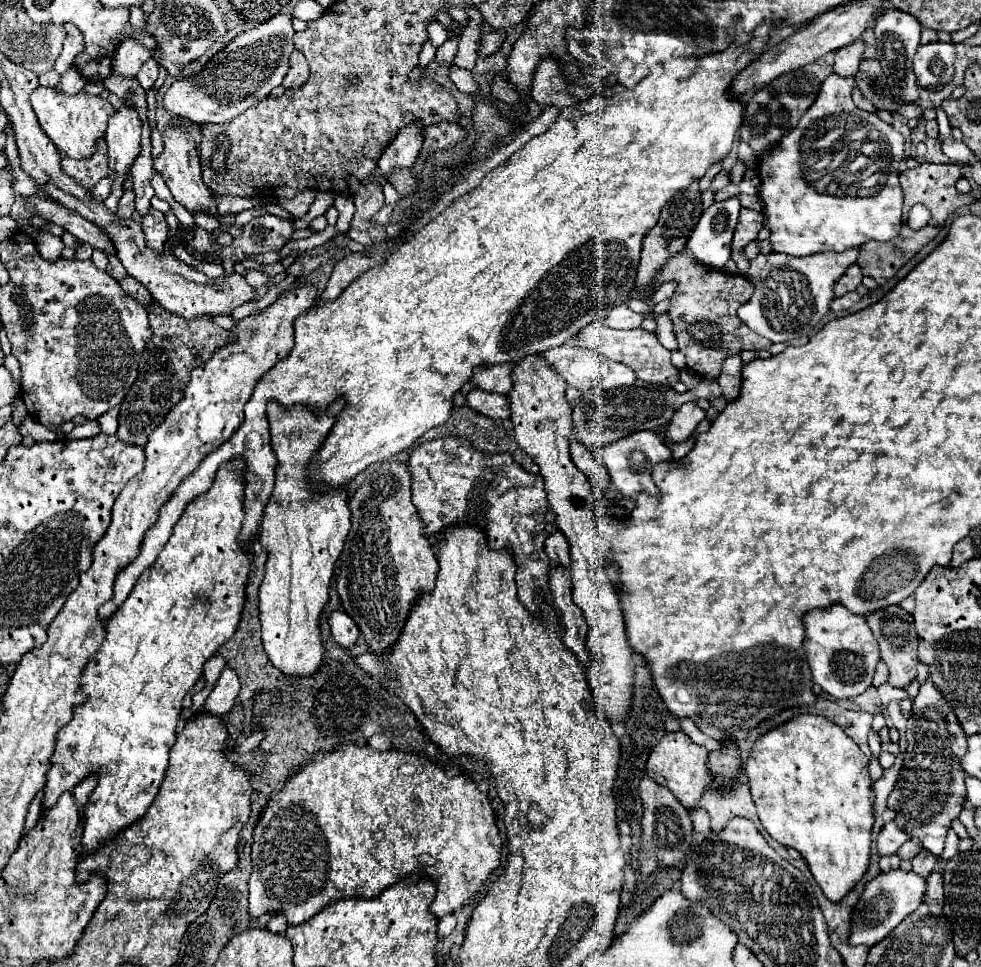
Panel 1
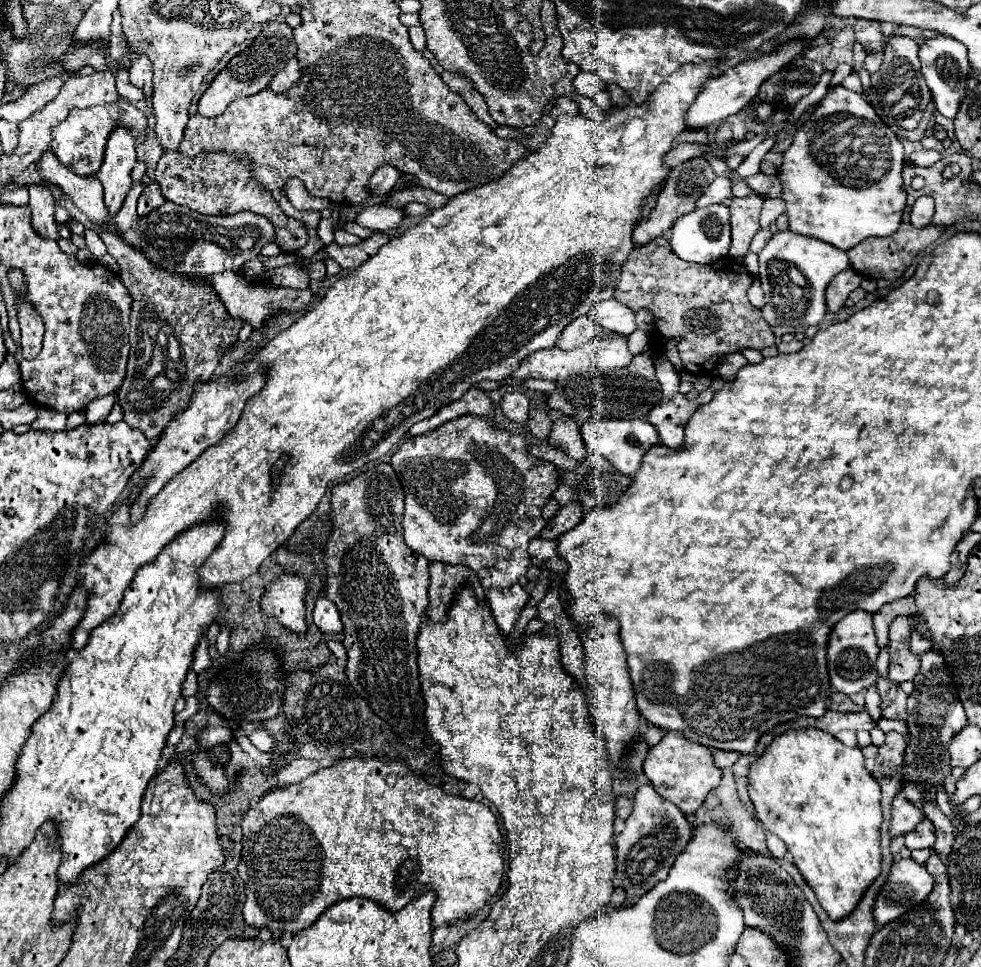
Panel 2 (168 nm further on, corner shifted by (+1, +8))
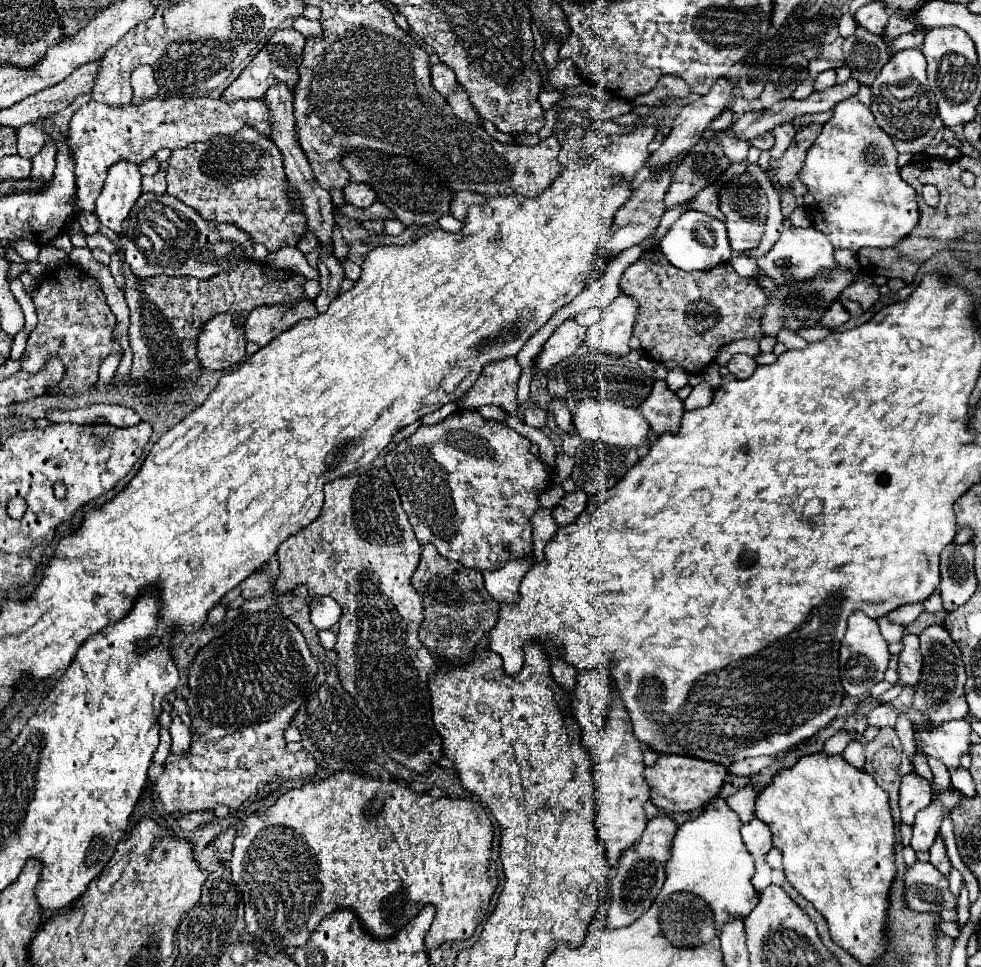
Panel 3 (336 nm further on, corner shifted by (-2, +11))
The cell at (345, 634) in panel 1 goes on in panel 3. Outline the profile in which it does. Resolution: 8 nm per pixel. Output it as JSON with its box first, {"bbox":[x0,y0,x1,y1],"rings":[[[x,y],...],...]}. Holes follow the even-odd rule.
{"bbox":[310,596,340,630],"rings":[[[322,596],[312,604],[310,614],[312,614],[312,624],[318,630],[332,628],[340,620],[340,604],[330,596]]]}

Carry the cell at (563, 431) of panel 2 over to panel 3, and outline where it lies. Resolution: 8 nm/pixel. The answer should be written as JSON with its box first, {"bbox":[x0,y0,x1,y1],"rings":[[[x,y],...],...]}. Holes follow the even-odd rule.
{"bbox":[548,398,572,432],"rings":[[[552,398],[548,402],[548,410],[552,412],[552,416],[554,416],[554,420],[562,432],[572,430],[572,412],[568,410],[568,404],[564,402],[564,398]]]}

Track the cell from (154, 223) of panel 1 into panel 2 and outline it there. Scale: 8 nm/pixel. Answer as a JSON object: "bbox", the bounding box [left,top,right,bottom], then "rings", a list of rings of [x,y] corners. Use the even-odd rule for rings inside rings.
{"bbox":[137,185,165,217],"rings":[[[147,185],[139,197],[139,203],[137,203],[137,213],[139,217],[141,215],[149,215],[149,211],[155,211],[157,207],[161,207],[161,203],[165,203],[165,197],[159,189],[159,185]]]}

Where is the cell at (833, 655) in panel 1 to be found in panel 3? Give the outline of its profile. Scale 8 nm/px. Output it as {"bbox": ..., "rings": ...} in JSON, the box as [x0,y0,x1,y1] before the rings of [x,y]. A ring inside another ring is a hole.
{"bbox":[840,612,888,698],"rings":[[[852,612],[848,618],[848,630],[840,646],[840,678],[848,696],[864,698],[870,694],[872,686],[884,680],[884,672],[888,668],[888,644],[882,638],[876,620],[868,618],[864,612]]]}

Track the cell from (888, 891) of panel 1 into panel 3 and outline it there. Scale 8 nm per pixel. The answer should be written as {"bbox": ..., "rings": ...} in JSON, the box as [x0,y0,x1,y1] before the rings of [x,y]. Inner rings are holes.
{"bbox":[906,862,958,912],"rings":[[[916,862],[906,872],[906,904],[916,912],[956,910],[958,898],[948,888],[948,878],[930,862]]]}

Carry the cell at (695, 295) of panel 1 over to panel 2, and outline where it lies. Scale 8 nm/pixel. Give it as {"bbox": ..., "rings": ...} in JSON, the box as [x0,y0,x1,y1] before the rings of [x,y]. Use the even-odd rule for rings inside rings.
{"bbox":[615,237,775,375],"rings":[[[657,237],[645,247],[635,247],[623,265],[615,299],[629,309],[651,309],[659,335],[679,337],[679,355],[683,367],[693,375],[713,371],[723,355],[737,353],[743,347],[765,349],[775,343],[775,335],[759,309],[747,299],[753,275],[732,258],[720,259],[711,265],[685,263],[673,255],[667,237]]]}

